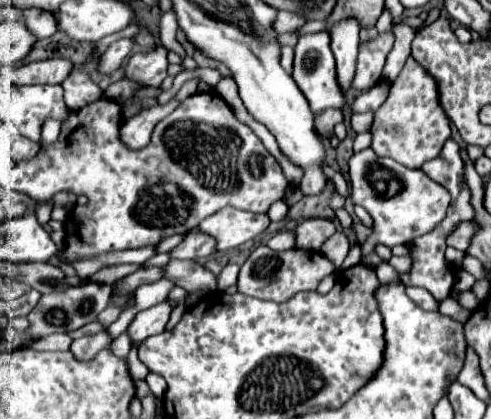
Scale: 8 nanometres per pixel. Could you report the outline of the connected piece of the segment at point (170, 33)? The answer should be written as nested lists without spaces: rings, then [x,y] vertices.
[[[171,8],[160,19],[160,42],[165,48],[180,54],[184,58],[186,52],[176,39],[177,28],[176,15],[173,8]]]

